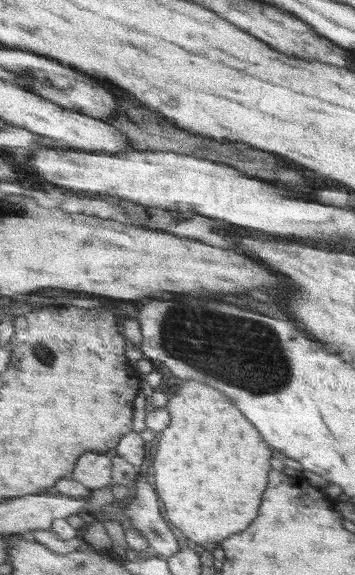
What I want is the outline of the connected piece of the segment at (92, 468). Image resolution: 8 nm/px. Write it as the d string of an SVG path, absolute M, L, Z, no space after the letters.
M93 451L83 454L83 458L79 458L79 466L75 466L75 472L71 474L70 479L89 489L103 489L111 482L111 462L105 453Z

